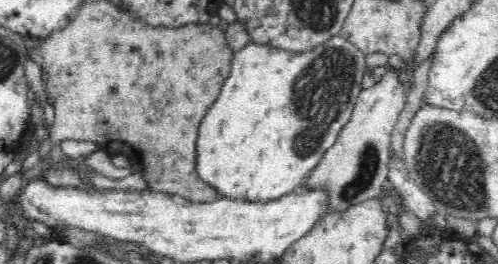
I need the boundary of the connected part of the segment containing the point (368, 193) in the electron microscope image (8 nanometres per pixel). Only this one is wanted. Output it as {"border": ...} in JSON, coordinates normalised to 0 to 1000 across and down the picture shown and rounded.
{"border":[[[777,254],[773,284],[749,330],[727,341],[717,364],[701,458],[685,481],[673,542],[649,580],[645,610],[627,633],[598,716],[604,731],[649,727],[655,742],[651,807],[701,799],[729,761],[765,746],[765,708],[777,686],[785,508],[817,379],[813,341],[797,269]]]}

